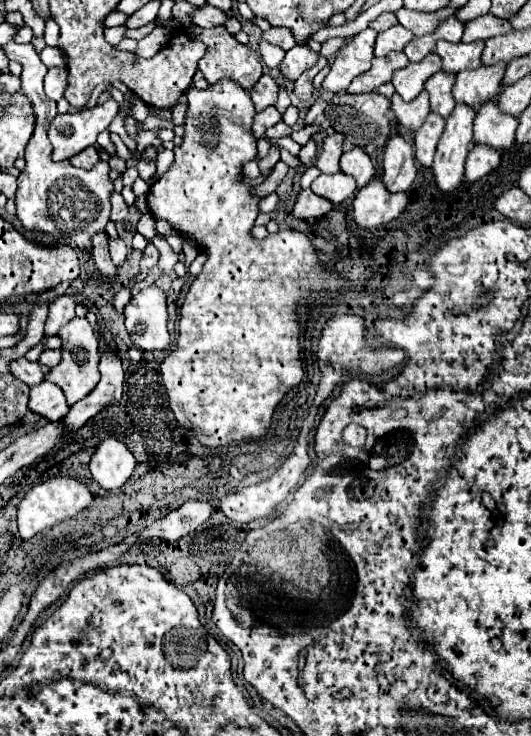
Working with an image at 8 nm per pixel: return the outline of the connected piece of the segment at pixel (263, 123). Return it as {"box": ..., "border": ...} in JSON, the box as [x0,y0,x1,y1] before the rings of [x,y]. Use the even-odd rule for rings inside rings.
{"box":[252,107,282,139],"border":[[[268,107],[268,109],[264,109],[262,113],[256,113],[254,123],[252,123],[252,135],[254,135],[256,139],[264,137],[264,131],[266,131],[268,127],[276,125],[280,119],[282,119],[282,117],[280,117],[280,113],[276,111],[276,107]]]}

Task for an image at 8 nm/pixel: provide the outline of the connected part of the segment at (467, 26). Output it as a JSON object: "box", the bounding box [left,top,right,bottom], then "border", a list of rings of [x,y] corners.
{"box":[462,13,512,43],"border":[[[488,13],[488,15],[476,17],[476,19],[464,23],[464,37],[462,37],[462,41],[464,43],[472,43],[476,39],[486,41],[490,37],[504,35],[504,33],[510,33],[510,31],[512,31],[512,25],[508,25],[508,21],[498,19],[492,13]]]}

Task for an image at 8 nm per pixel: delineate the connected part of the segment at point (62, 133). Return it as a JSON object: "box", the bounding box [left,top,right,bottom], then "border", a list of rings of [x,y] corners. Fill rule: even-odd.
{"box":[48,99,118,161],"border":[[[108,99],[102,105],[92,109],[84,109],[82,113],[66,113],[58,115],[48,131],[50,143],[54,147],[52,159],[64,161],[80,153],[82,149],[96,145],[98,133],[108,129],[110,121],[118,113],[118,103]]]}

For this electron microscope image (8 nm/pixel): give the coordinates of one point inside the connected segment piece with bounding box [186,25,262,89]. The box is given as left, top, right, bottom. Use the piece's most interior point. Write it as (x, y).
(225, 58)

